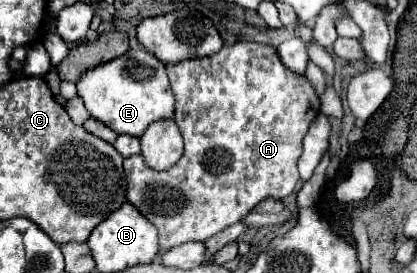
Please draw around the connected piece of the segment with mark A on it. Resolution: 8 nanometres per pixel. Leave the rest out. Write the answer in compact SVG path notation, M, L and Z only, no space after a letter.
M236 42L232 46L224 46L220 52L216 54L210 54L210 56L204 56L204 58L190 58L190 60L182 60L182 62L176 62L176 64L168 64L166 66L168 70L168 78L172 82L172 90L174 90L174 96L176 96L176 124L184 136L184 156L180 158L180 162L176 162L170 170L164 170L164 172L154 172L152 168L148 168L142 160L142 156L130 156L124 160L124 170L126 170L126 178L128 178L128 200L154 224L158 226L158 236L160 236L160 248L162 250L168 250L168 248L174 248L178 244L184 244L184 242L190 242L190 240L206 240L210 236L214 236L216 232L228 228L230 224L236 224L242 220L244 214L248 214L248 210L252 210L252 206L256 206L258 202L266 200L266 198L286 198L288 194L294 192L300 176L298 176L298 168L296 168L296 162L302 154L302 140L308 132L308 126L312 122L312 118L316 118L318 110L320 110L320 100L318 100L318 94L314 92L312 84L300 76L300 74L294 74L292 70L288 70L276 48L274 46L268 46L268 44L258 44L258 42Z

